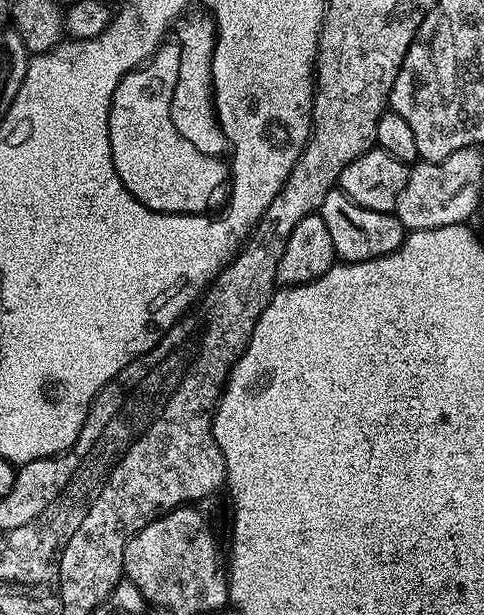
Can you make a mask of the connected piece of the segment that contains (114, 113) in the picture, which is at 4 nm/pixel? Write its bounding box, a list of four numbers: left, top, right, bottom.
[108,84,225,213]

